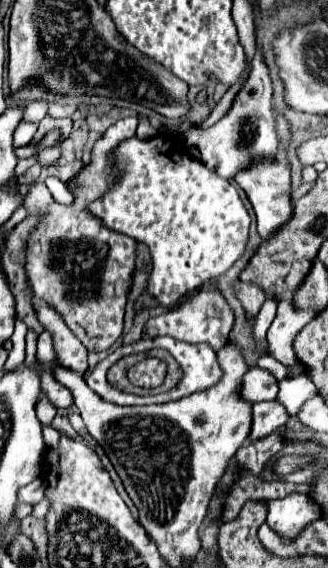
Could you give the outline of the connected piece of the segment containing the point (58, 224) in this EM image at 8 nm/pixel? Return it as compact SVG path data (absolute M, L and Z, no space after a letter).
M130 116L112 124L94 144L92 160L80 170L72 182L72 204L56 204L46 184L36 182L28 186L28 194L22 206L28 214L38 214L40 222L28 236L26 248L26 276L36 298L44 300L54 308L72 334L90 352L108 350L124 327L124 306L126 294L132 284L136 242L124 234L112 232L102 226L98 218L86 212L86 204L100 198L110 184L110 164L106 162L112 146L124 138L132 138L138 126L138 116Z

